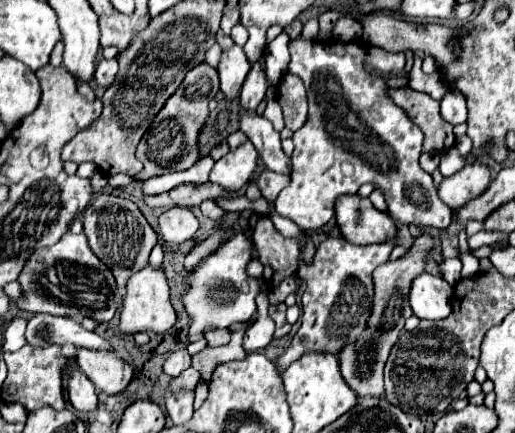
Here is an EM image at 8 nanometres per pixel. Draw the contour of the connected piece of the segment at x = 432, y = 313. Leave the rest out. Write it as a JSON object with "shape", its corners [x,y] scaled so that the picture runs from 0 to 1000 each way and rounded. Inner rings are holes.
{"shape":[[[817,630],[794,677],[798,714],[817,737],[864,737],[876,723],[876,686],[880,686],[880,658],[872,658],[860,640]]]}

